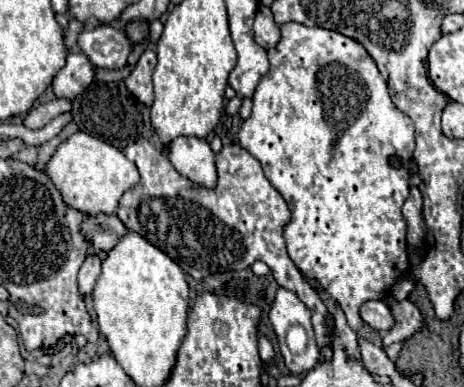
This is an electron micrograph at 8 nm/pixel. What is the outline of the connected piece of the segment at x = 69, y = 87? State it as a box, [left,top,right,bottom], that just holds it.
[51,54,95,100]

